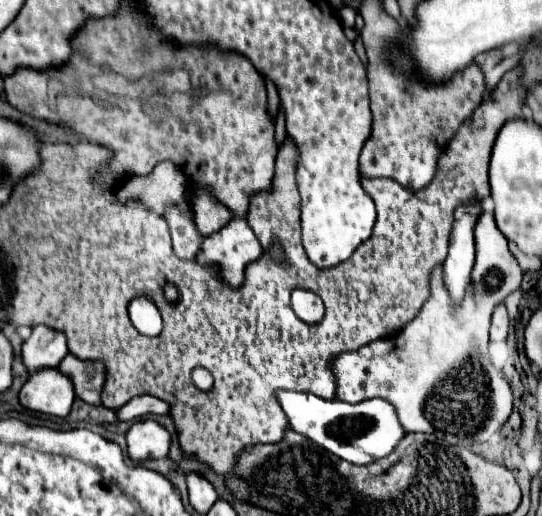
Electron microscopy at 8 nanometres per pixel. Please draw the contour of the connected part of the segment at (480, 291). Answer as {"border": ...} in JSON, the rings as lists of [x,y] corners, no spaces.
{"border":[[[484,210],[474,226],[476,264],[464,302],[458,308],[452,306],[442,284],[442,270],[434,268],[430,278],[432,294],[428,302],[392,342],[374,340],[358,352],[338,356],[334,362],[334,374],[338,376],[338,400],[358,402],[374,396],[386,398],[398,408],[406,432],[438,432],[442,422],[442,432],[446,430],[448,434],[464,438],[478,438],[478,434],[484,432],[484,438],[480,440],[488,440],[500,430],[512,412],[512,390],[504,376],[490,364],[488,326],[492,316],[490,338],[506,338],[508,314],[500,302],[520,286],[522,270],[492,214],[492,210]]]}

